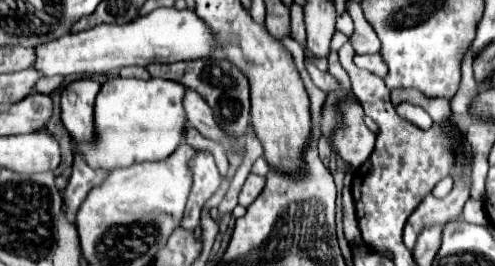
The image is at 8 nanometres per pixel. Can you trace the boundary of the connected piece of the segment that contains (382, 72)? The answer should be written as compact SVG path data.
M355 55L353 61L357 67L363 67L363 69L367 69L367 71L371 71L383 79L387 77L387 65L381 61L379 55Z

